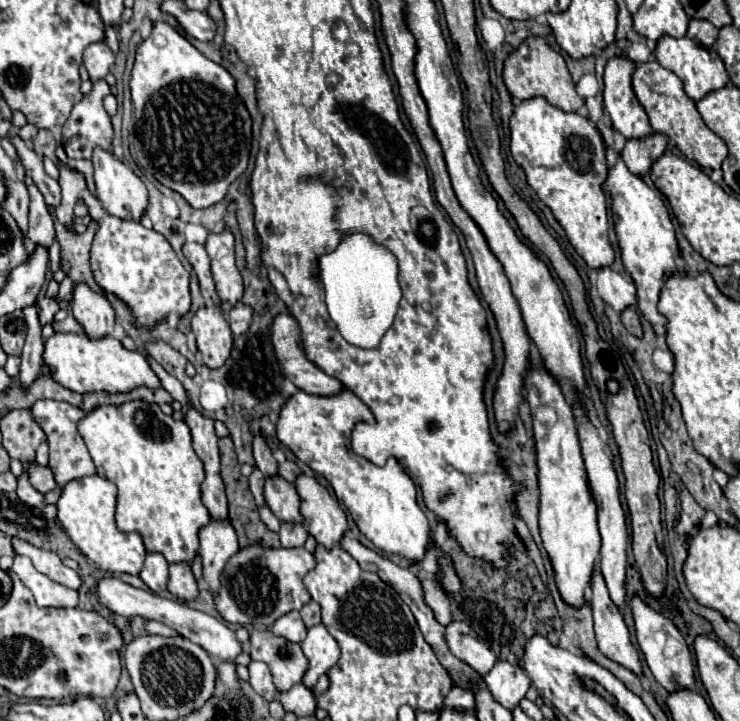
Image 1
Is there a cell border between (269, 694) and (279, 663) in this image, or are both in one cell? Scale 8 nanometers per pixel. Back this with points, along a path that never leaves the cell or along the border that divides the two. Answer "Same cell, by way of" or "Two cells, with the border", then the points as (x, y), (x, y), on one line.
Two cells, with the border (251, 660), (265, 662), (270, 667), (274, 684), (276, 685), (276, 688), (279, 691)

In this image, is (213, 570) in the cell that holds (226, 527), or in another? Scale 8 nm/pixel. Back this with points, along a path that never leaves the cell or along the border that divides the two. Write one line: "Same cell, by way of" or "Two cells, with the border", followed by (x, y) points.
Same cell, by way of (223, 555)

